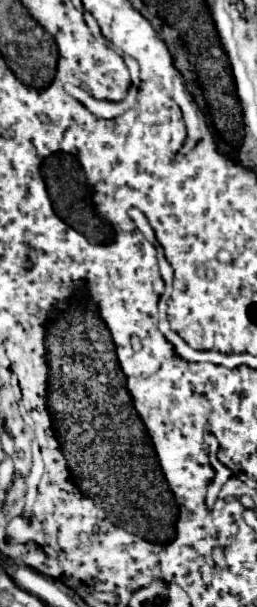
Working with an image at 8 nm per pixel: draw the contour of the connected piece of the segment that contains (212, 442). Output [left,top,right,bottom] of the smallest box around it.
[204,430,220,462]

